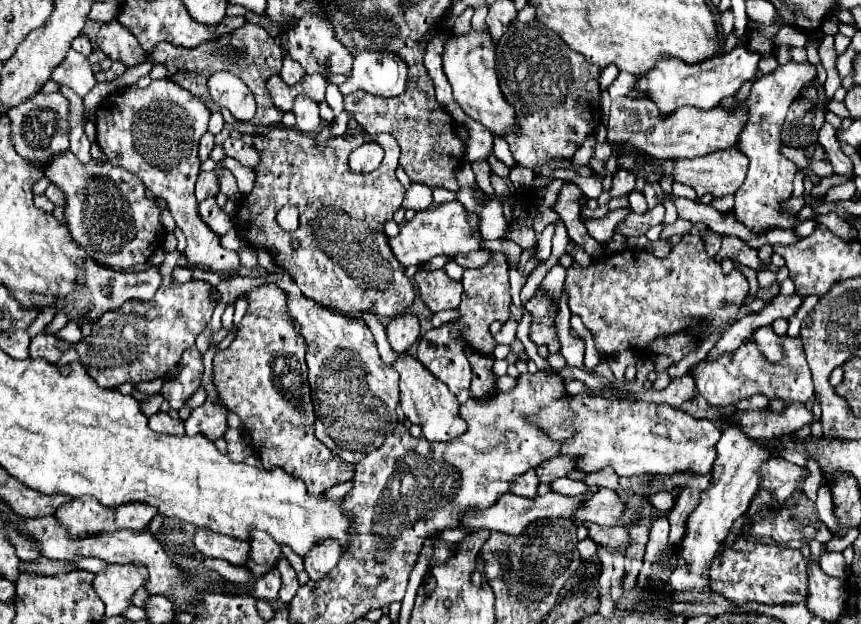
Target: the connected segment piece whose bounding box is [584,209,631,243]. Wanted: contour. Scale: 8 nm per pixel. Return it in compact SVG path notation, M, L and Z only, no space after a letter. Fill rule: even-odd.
M630 209L610 210L602 219L584 219L584 227L588 229L588 235L594 237L596 241L600 243L609 241L613 237L616 224L622 221L630 211Z

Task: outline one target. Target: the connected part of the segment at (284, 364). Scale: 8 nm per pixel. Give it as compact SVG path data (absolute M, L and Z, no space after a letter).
M260 285L256 289L250 289L242 293L248 301L248 309L244 319L238 325L236 341L226 349L214 355L214 385L220 395L222 405L226 405L232 413L236 413L246 433L254 445L254 449L260 455L260 461L264 469L280 467L288 475L298 477L306 483L310 495L320 495L324 489L344 483L352 479L354 465L344 463L340 457L334 457L328 447L324 447L314 437L314 409L312 409L312 397L308 387L308 369L304 361L306 343L304 339L294 331L294 321L288 315L288 307L284 307L284 291L280 291L276 285Z

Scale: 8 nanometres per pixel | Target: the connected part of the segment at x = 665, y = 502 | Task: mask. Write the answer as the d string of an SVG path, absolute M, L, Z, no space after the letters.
M656 493L656 495L650 495L648 497L648 501L658 509L658 511L670 511L672 507L674 507L674 497L672 497L672 493Z

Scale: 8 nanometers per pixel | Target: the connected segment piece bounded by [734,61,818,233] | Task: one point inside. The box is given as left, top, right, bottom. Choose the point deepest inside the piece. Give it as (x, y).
(759, 202)

